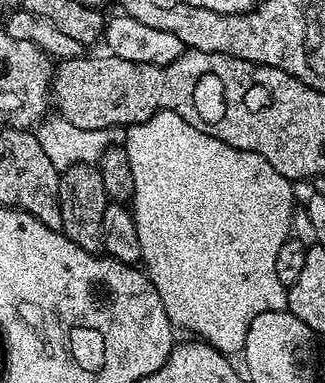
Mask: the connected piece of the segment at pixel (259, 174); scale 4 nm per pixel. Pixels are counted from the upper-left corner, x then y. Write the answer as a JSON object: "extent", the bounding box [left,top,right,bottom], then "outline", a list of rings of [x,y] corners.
{"extent":[126,112,293,354],"outline":[[[159,112],[151,116],[146,122],[131,125],[127,129],[128,141],[126,147],[130,158],[130,174],[134,174],[134,190],[130,201],[130,211],[134,222],[138,226],[138,242],[140,243],[140,259],[143,271],[152,281],[154,290],[158,290],[158,298],[162,298],[162,306],[170,318],[170,322],[177,329],[185,328],[193,332],[193,337],[203,343],[212,345],[219,352],[225,354],[243,353],[246,334],[250,330],[250,322],[258,318],[263,312],[282,312],[288,307],[286,285],[278,282],[278,270],[274,270],[274,262],[278,262],[278,250],[282,250],[282,242],[290,239],[292,231],[292,204],[293,181],[287,180],[266,158],[257,152],[243,152],[231,148],[228,144],[217,140],[215,135],[198,130],[190,122],[183,120],[177,112]]]}

